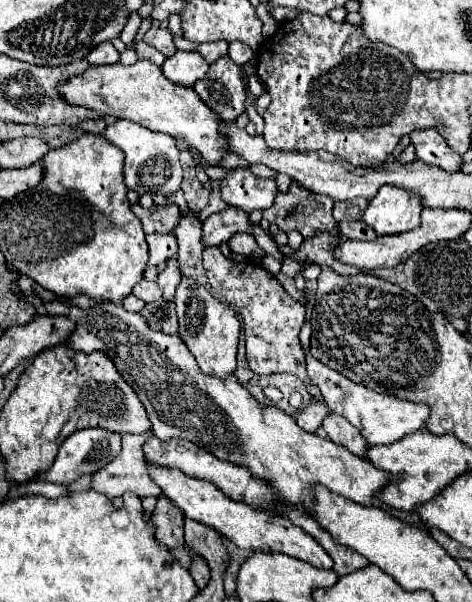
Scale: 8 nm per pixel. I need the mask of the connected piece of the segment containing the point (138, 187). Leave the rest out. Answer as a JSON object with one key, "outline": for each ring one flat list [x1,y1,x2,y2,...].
{"outline":[[117,120,115,124,109,124,103,138,125,152,125,184,129,190,135,190,137,194,149,192,171,196,181,188,183,170,179,164,179,150,175,146,175,138,167,134,155,134,129,120]]}

